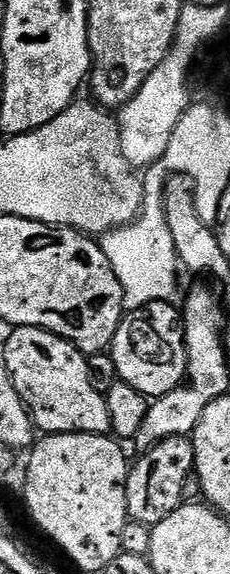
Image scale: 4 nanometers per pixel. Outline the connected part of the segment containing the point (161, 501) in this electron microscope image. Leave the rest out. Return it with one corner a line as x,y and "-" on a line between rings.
185,435
168,437
137,457
138,464
131,466
126,482
126,508
133,522
153,525
183,506
182,494
186,491
186,482
189,479
191,482
194,469
194,440

